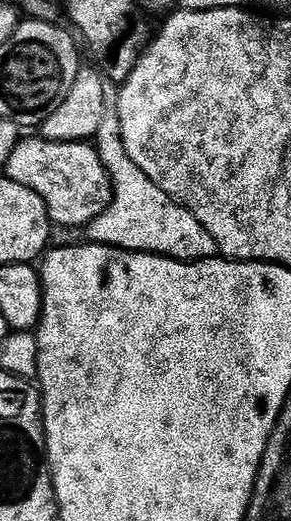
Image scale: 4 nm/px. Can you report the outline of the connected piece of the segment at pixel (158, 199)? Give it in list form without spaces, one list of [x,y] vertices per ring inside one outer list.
[[[116,85],[105,87],[105,115],[95,145],[109,178],[113,182],[113,199],[106,210],[87,227],[88,241],[98,246],[114,246],[117,250],[136,250],[138,254],[160,254],[162,258],[175,258],[178,262],[203,262],[218,253],[215,240],[195,220],[190,210],[173,201],[127,156],[119,128]]]

